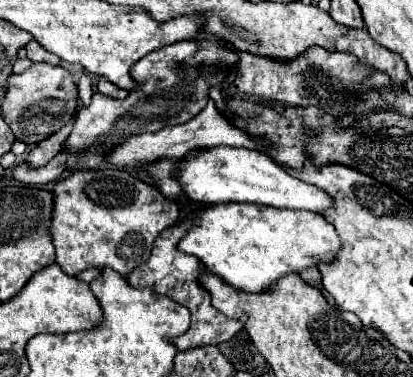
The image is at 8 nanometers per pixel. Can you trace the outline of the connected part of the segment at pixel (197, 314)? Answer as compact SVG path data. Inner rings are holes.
M195 211L189 213L179 225L173 225L173 227L165 229L163 233L159 233L159 237L153 243L151 257L143 265L133 269L131 275L127 275L127 283L131 287L149 287L151 291L165 295L191 311L191 327L187 329L187 333L171 339L171 343L177 347L177 351L189 351L189 349L195 349L201 345L219 345L219 343L231 341L245 325L245 319L229 319L211 307L211 295L199 285L199 279L197 279L203 273L199 259L193 255L185 255L177 249L179 239L191 227L193 217L195 217Z

